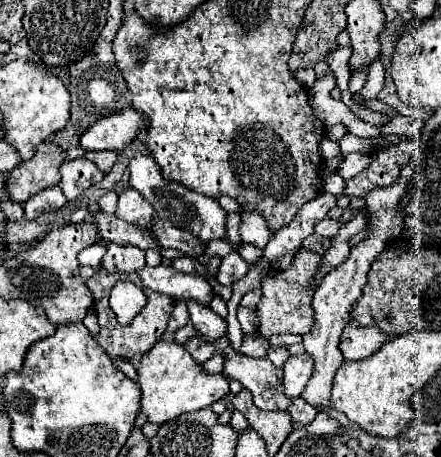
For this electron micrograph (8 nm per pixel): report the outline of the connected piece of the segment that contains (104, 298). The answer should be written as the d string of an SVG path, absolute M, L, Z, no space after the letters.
M99 269L91 279L85 281L85 285L89 287L89 291L93 293L93 305L95 305L95 313L99 319L99 333L97 333L97 343L111 355L111 357L121 357L125 361L131 361L135 355L143 355L147 353L165 333L167 329L167 321L169 321L169 313L173 311L173 299L165 297L163 293L151 291L151 289L143 289L143 293L147 295L147 305L145 309L133 319L131 325L119 325L115 319L115 313L109 307L109 293L113 289L113 285L123 279L123 275L119 273L105 273L105 269Z

